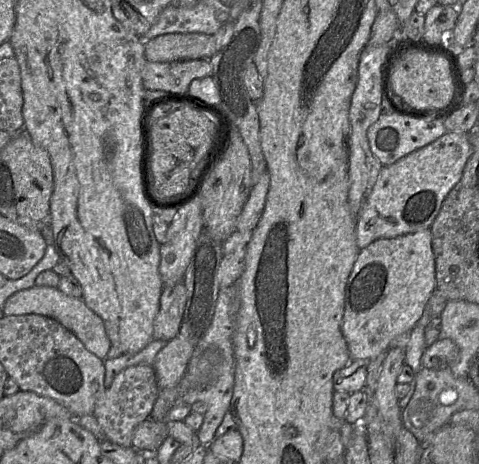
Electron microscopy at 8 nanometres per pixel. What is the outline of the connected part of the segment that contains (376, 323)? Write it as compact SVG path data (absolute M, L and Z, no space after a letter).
M430 228L394 238L376 239L360 249L349 275L346 290L342 332L352 360L370 360L389 348L405 348L409 332L425 313L426 304L436 287L435 258Z

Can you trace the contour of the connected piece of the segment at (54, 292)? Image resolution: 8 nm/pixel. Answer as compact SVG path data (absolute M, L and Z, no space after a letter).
M37 286L19 290L4 304L4 315L38 314L51 317L76 335L85 348L103 360L111 347L103 320L93 312L82 298L68 296L58 287Z

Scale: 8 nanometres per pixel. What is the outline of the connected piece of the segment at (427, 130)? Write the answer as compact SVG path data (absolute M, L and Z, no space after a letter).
M392 111L381 114L378 120L368 129L370 149L383 166L388 166L404 156L420 149L447 133L444 125L446 118L418 118Z

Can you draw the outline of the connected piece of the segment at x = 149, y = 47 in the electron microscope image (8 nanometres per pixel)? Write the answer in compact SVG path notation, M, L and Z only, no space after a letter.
M168 33L145 44L148 62L175 62L210 59L217 52L213 35L202 33Z

